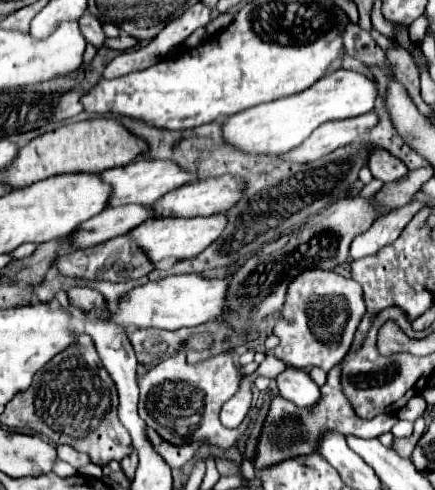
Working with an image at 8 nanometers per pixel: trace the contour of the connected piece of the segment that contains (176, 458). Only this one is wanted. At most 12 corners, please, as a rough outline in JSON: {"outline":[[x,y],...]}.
{"outline":[[146,428],[154,449],[171,469],[181,468],[194,458],[198,442],[176,446],[163,440],[155,430]]}

